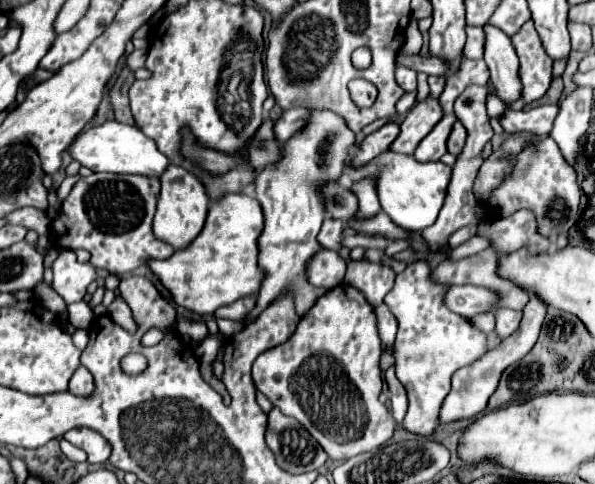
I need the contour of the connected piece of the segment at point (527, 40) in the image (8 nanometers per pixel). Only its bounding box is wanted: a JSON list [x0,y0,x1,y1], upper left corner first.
[509,21,553,109]

